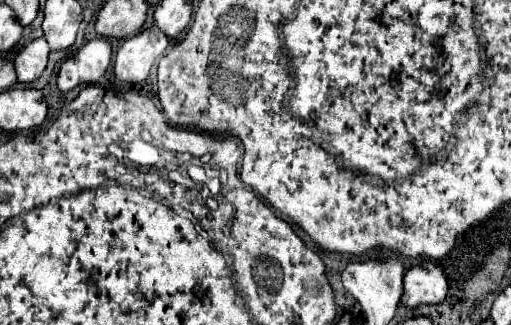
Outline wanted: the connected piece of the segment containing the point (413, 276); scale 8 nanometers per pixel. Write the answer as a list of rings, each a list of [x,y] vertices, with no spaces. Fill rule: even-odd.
[[[423,262],[405,274],[405,294],[401,304],[407,308],[437,306],[447,296],[447,280],[439,266]]]

